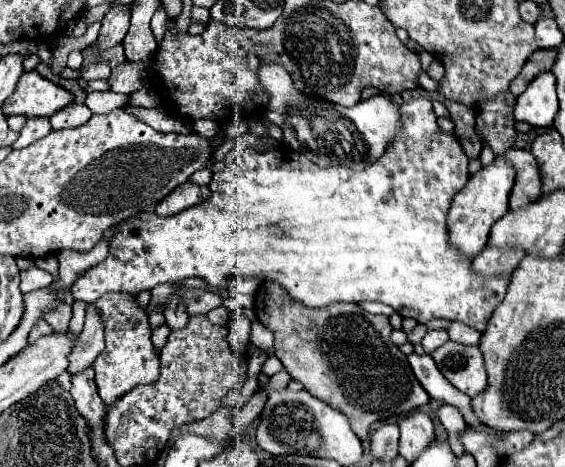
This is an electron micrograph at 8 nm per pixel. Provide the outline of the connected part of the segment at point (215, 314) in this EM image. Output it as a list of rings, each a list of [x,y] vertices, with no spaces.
[[[224,306],[215,308],[207,313],[207,317],[212,324],[226,325],[230,311]]]

